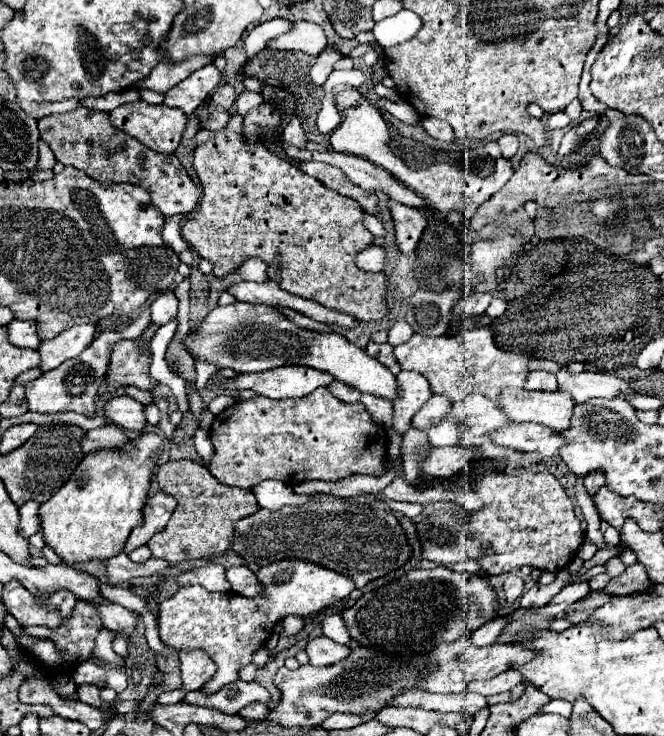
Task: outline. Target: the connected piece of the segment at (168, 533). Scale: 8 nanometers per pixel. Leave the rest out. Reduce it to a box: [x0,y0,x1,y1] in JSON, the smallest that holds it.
[146,461,258,563]

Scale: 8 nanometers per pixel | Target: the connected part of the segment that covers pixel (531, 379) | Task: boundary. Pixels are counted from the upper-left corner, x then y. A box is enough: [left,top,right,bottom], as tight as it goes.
[524,371,558,391]

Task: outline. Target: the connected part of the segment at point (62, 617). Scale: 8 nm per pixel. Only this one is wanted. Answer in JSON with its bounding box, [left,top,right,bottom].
[4,581,76,631]

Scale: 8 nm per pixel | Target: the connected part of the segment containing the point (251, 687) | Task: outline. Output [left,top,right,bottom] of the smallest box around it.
[184,681,272,715]

